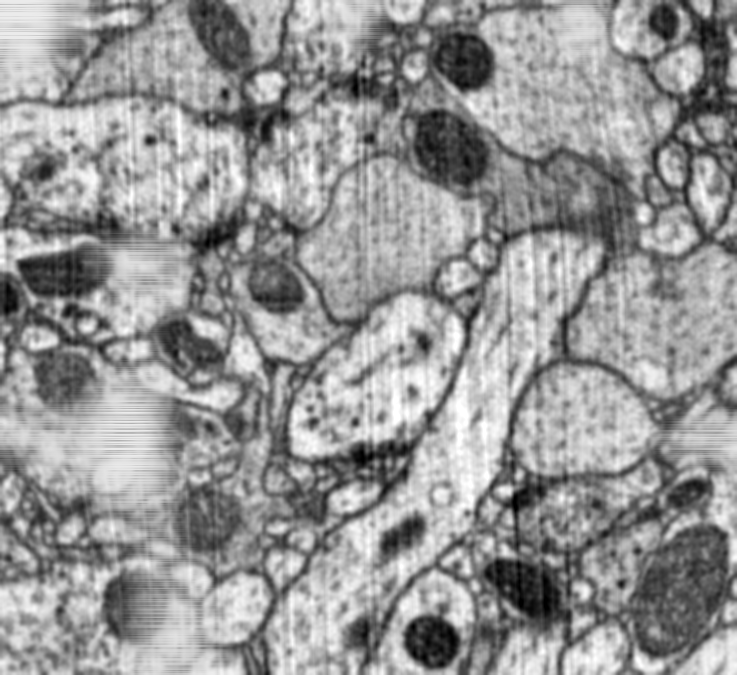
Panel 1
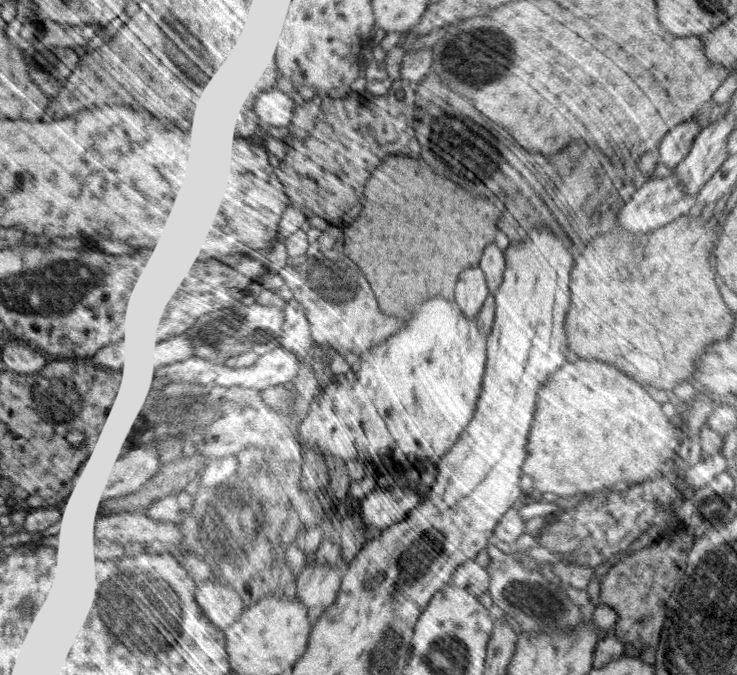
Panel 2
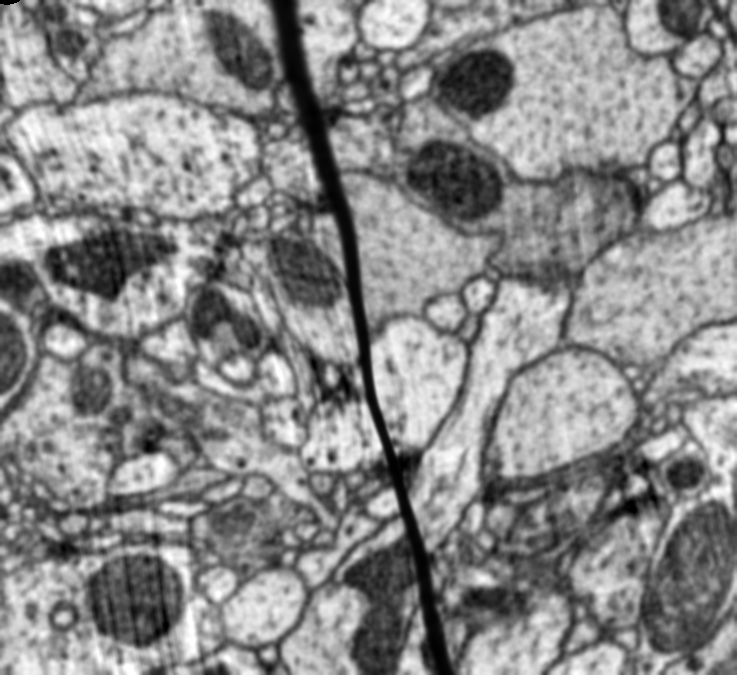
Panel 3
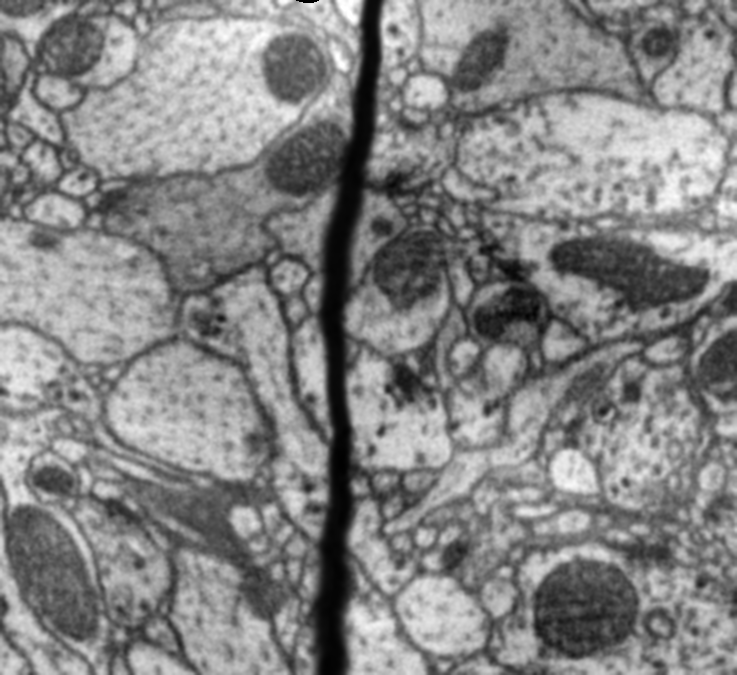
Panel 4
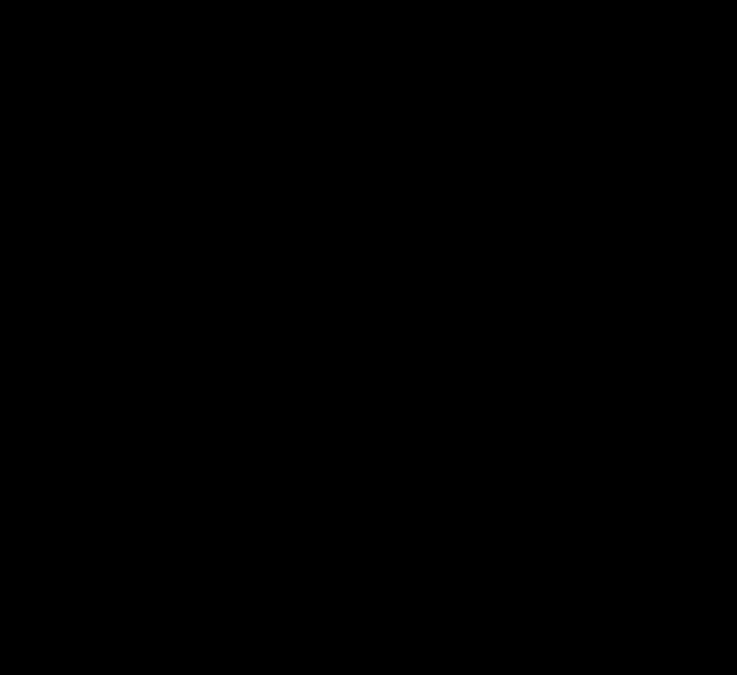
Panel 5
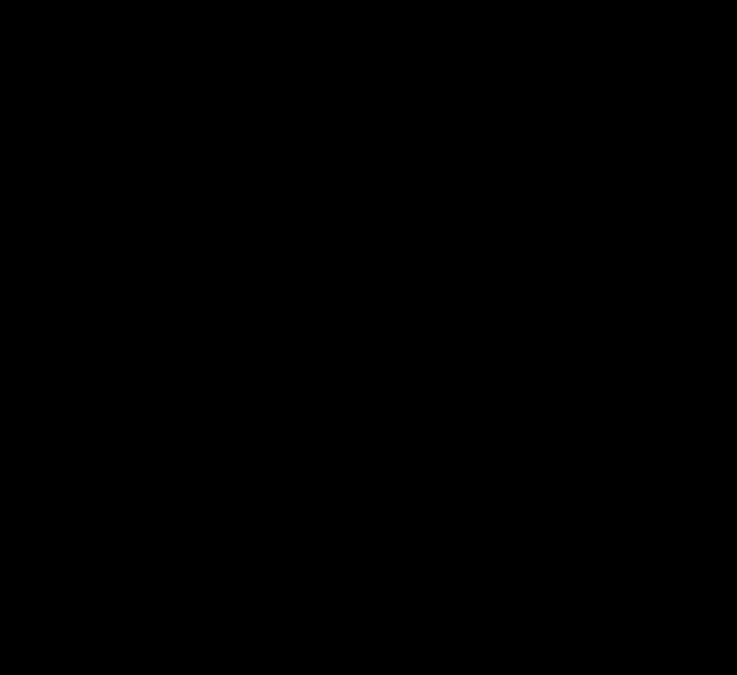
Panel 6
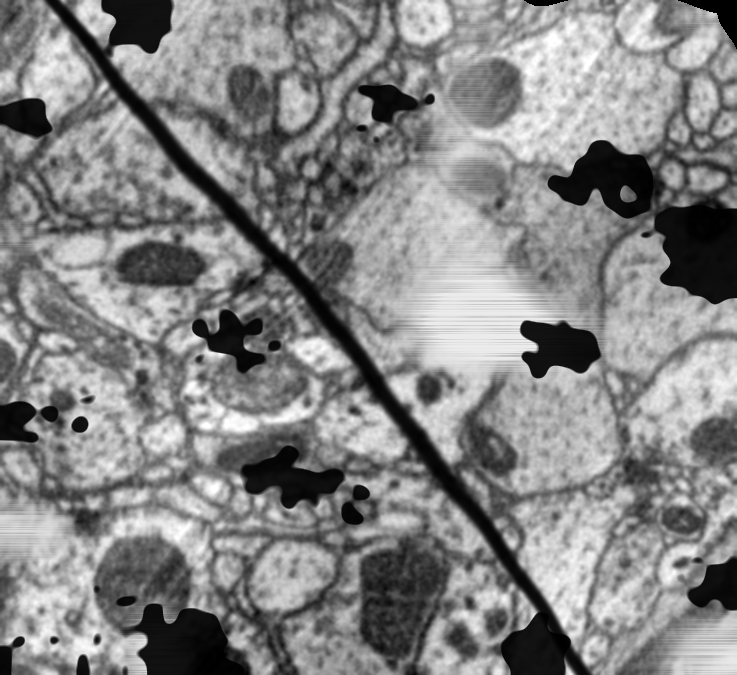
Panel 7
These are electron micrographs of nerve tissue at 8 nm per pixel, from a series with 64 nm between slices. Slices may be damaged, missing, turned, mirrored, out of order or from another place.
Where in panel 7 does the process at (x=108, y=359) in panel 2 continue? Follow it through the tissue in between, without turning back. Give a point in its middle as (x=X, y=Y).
(x=188, y=336)

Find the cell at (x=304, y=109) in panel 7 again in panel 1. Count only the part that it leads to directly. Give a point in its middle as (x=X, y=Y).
(x=268, y=87)

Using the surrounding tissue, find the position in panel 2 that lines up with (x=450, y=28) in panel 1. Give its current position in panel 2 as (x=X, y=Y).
(x=453, y=25)

